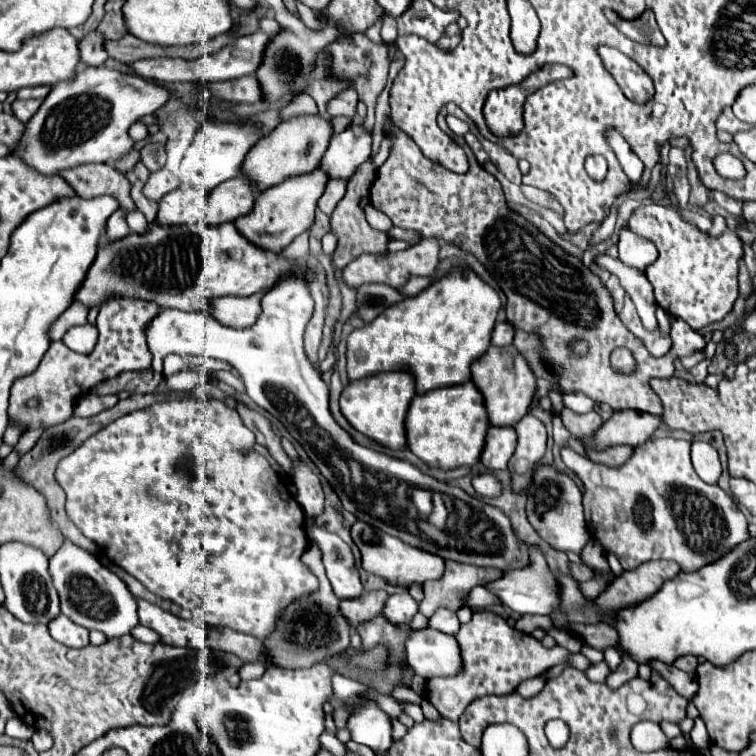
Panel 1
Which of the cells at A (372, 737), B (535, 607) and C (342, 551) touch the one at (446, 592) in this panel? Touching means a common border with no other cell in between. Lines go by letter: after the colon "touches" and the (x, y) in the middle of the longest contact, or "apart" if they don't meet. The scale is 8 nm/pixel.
A: apart
B: touches (493, 579)
C: apart

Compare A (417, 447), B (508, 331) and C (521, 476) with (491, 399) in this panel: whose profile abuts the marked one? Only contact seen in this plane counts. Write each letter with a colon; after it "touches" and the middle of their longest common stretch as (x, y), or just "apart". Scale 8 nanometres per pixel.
A: touches (483, 400)
B: touches (501, 346)
C: touches (520, 418)

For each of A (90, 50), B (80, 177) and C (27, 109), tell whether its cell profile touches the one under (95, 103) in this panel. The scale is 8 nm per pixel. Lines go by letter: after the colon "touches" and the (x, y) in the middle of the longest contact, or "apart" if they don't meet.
A: touches (94, 66)
B: touches (81, 163)
C: touches (36, 112)

